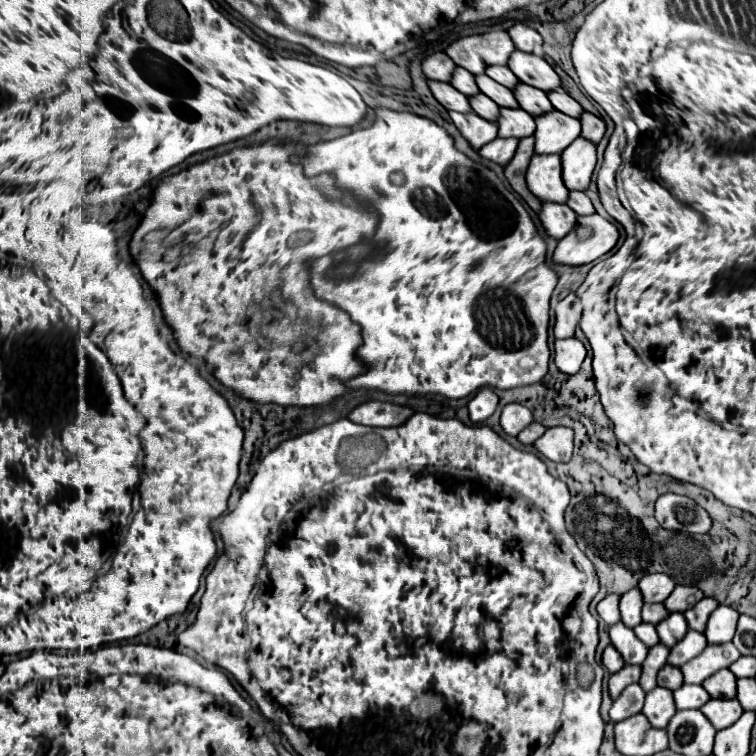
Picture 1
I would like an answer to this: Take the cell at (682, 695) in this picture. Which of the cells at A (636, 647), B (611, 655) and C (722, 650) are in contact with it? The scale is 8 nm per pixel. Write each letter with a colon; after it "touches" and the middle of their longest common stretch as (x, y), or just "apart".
A: apart
B: apart
C: touches (692, 684)

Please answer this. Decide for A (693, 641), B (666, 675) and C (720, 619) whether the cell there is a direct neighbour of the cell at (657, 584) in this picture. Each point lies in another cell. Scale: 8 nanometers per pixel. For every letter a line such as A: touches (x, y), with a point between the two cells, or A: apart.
A: apart
B: apart
C: apart

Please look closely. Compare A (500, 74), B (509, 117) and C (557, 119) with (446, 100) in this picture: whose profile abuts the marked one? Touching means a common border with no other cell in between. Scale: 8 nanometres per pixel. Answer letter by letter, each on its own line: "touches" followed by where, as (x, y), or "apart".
A: apart
B: apart
C: apart

